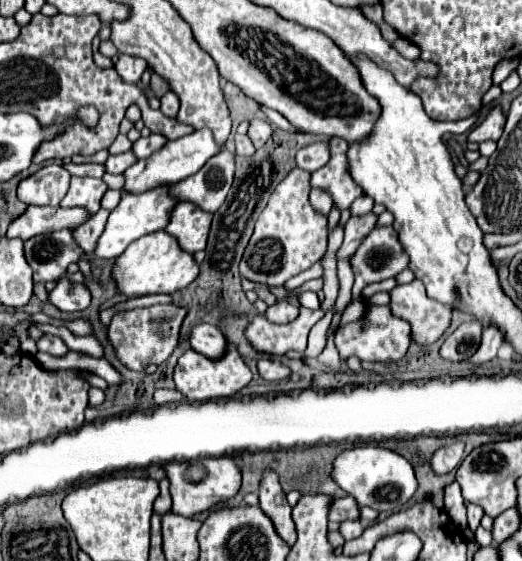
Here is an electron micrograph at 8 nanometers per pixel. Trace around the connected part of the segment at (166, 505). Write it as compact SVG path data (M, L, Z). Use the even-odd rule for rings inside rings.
M162 479L158 485L160 485L160 495L158 495L156 501L154 501L154 513L164 515L164 513L170 511L170 507L172 507L172 499L170 499L170 491L168 491L168 481Z

